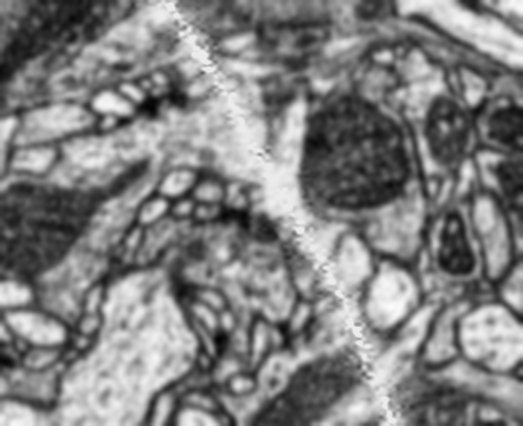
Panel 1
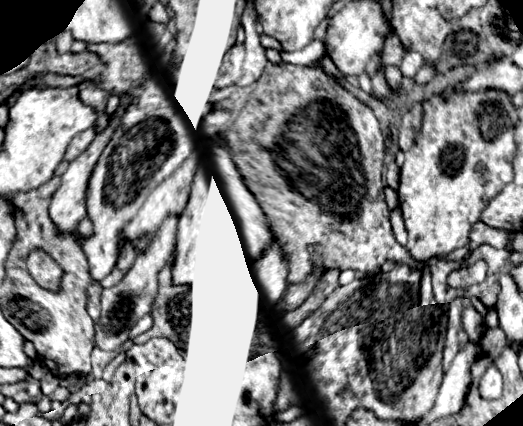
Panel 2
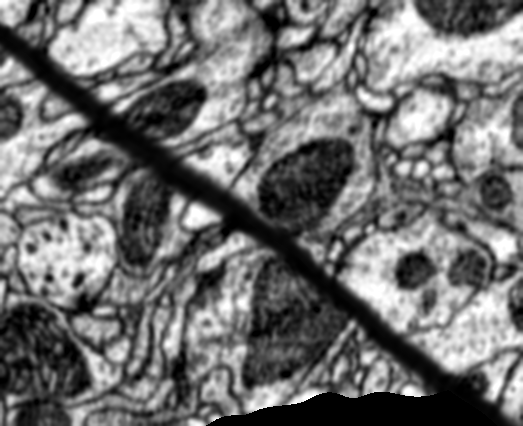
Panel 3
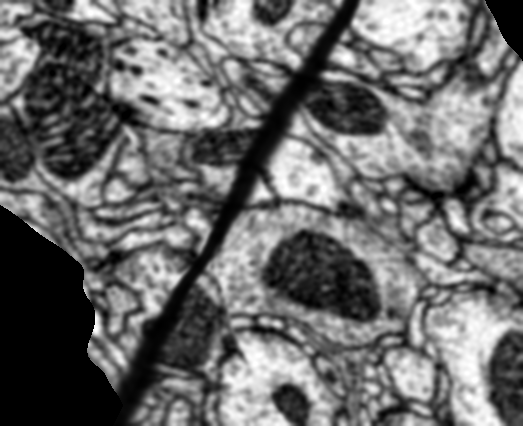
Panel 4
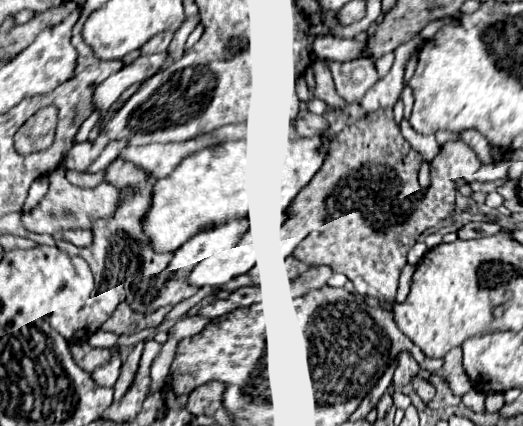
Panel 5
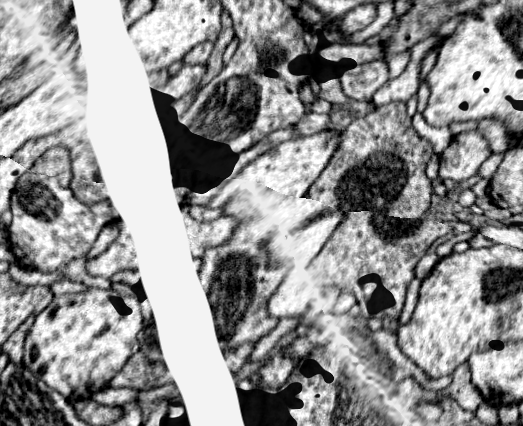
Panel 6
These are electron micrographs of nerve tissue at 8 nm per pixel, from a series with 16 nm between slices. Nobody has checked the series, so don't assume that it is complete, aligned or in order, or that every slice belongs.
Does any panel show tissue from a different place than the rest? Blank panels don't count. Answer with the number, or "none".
1

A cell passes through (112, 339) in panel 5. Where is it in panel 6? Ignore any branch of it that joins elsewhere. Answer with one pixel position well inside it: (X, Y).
(111, 397)

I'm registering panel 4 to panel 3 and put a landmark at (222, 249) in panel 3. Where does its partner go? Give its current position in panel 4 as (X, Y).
(205, 226)

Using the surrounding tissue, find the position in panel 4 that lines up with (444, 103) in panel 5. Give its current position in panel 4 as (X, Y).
(451, 334)

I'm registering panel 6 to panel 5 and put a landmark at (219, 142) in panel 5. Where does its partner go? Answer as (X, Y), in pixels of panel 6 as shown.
(274, 146)

